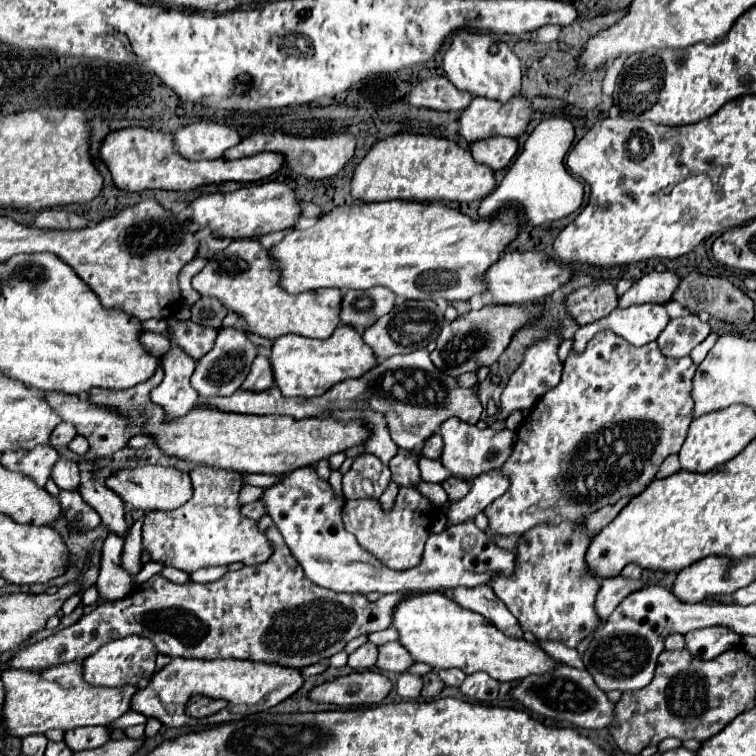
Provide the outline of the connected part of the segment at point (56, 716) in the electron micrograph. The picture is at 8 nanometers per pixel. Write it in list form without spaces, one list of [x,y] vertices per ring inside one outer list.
[[[82,662],[58,664],[44,672],[26,672],[20,668],[2,672],[2,682],[6,686],[4,726],[14,736],[24,738],[28,734],[44,734],[52,728],[66,732],[78,726],[104,726],[130,710],[130,702],[138,686],[126,684],[120,688],[96,688],[82,678]]]

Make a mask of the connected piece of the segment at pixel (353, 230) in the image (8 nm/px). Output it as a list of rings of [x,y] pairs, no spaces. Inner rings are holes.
[[[372,202],[362,206],[340,206],[326,212],[308,230],[294,228],[270,252],[280,264],[280,284],[290,294],[300,294],[318,288],[354,288],[368,290],[372,286],[386,286],[396,296],[408,300],[470,300],[474,294],[486,290],[488,268],[504,254],[506,246],[518,236],[516,208],[506,208],[492,220],[472,220],[456,208],[442,202]]]

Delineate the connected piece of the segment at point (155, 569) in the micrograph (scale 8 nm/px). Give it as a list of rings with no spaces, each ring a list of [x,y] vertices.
[[[150,560],[148,564],[144,564],[144,568],[142,568],[142,572],[140,574],[136,574],[136,584],[140,585],[144,580],[148,580],[152,574],[158,574],[162,570],[162,564],[158,564],[158,562],[154,562],[154,560]]]

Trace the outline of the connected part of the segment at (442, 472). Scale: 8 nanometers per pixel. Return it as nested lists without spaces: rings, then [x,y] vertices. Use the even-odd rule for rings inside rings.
[[[422,458],[420,460],[420,470],[422,470],[422,480],[426,482],[444,482],[448,478],[452,478],[454,474],[450,470],[446,470],[442,466],[442,462],[438,460],[430,460],[430,458]]]

